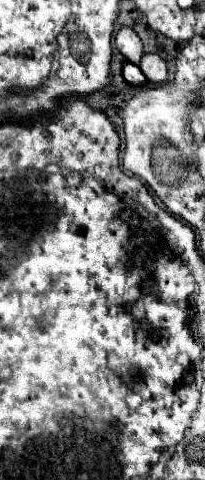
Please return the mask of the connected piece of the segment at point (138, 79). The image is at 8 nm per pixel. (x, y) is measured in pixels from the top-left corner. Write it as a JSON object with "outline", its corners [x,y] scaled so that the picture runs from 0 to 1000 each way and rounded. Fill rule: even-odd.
{"outline":[[[629,127],[600,131],[600,160],[610,160],[610,169],[639,173],[639,177],[707,177],[707,173],[717,173],[707,156],[688,152],[688,144],[678,144],[668,135],[629,131]],[[698,169],[707,169],[707,173],[698,173]]]}

